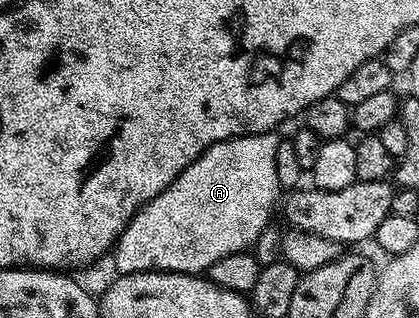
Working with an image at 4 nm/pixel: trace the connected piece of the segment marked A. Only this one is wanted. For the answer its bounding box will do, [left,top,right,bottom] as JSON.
[113,131,281,276]

